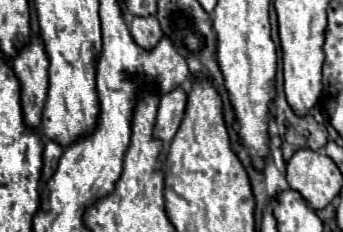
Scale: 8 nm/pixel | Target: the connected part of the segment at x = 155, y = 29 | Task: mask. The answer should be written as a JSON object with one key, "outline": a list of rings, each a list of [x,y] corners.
{"outline":[[[134,16],[130,22],[130,34],[134,42],[146,50],[154,48],[162,38],[162,30],[156,16]]]}

